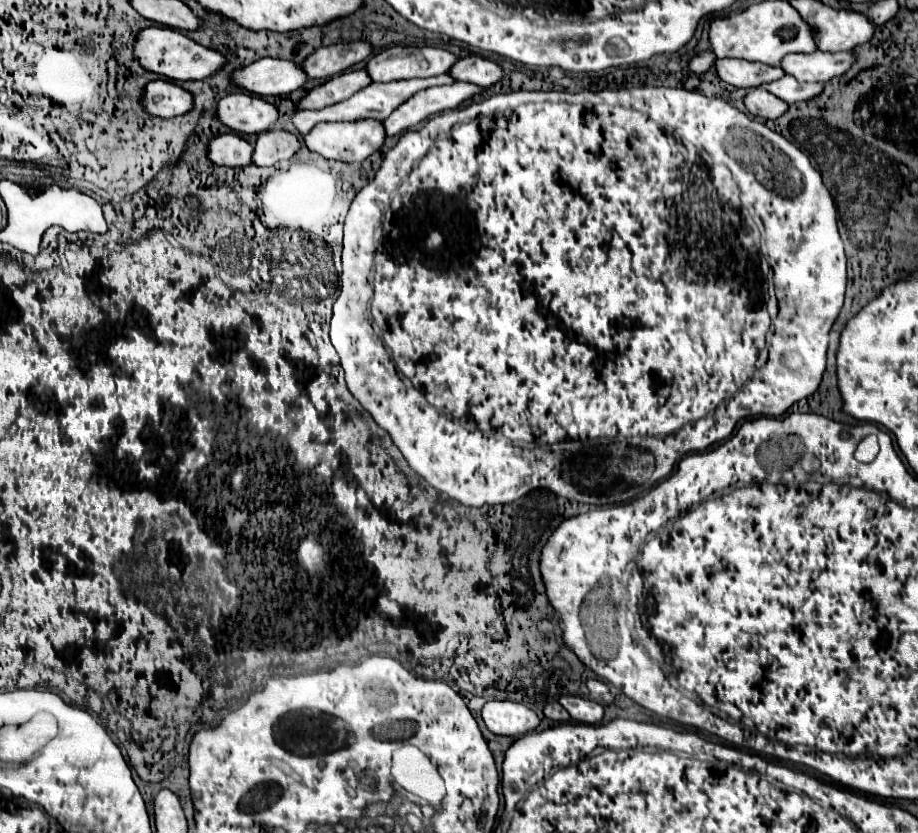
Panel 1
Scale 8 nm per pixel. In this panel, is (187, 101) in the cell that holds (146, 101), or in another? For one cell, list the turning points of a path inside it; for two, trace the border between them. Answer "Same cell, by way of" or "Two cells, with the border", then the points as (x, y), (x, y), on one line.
Same cell, by way of (159, 109)

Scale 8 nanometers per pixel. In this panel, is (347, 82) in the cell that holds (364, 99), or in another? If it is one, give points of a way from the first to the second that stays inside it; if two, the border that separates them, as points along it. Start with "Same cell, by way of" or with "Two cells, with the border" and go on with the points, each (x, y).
Two cells, with the border (297, 111), (321, 109), (338, 104), (347, 98), (351, 98), (355, 92), (362, 90), (365, 86), (372, 83)

